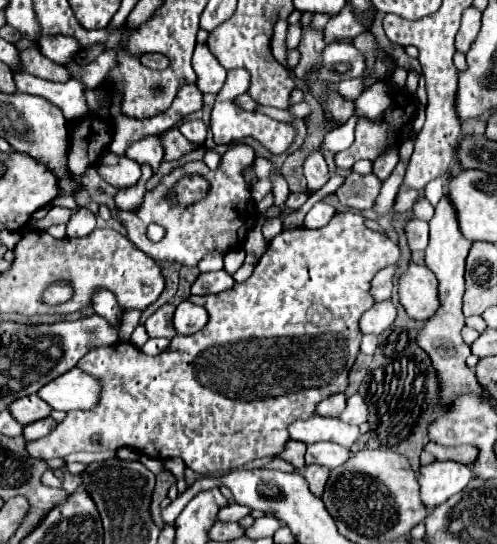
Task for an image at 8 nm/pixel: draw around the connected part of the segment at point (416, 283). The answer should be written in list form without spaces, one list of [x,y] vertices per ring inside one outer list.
[[[410,262],[398,278],[398,296],[406,314],[414,320],[428,320],[438,310],[436,276],[420,264]]]

